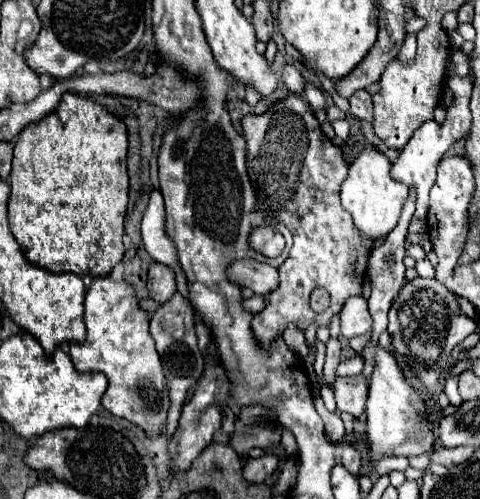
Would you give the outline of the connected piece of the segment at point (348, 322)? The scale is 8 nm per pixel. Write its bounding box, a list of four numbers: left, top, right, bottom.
[340,297,372,339]

